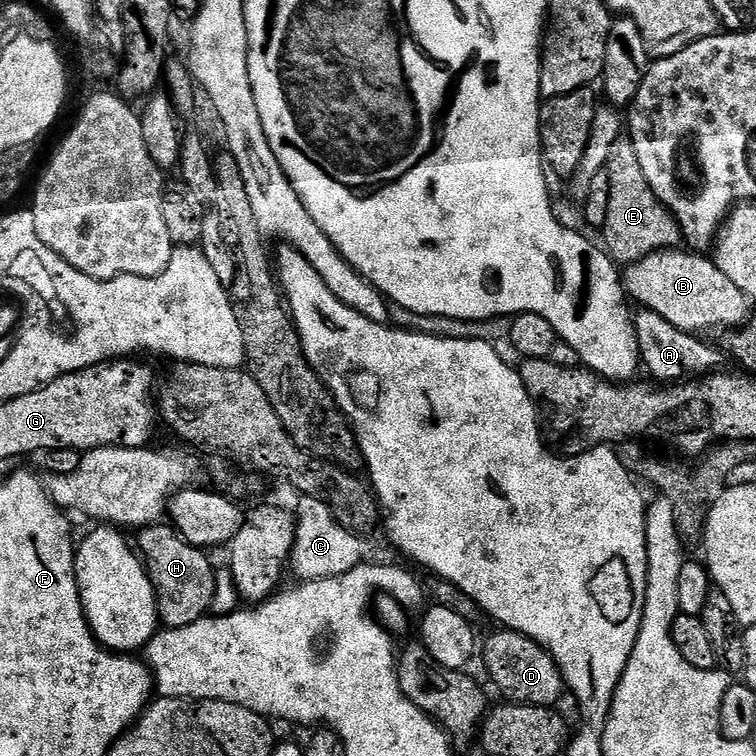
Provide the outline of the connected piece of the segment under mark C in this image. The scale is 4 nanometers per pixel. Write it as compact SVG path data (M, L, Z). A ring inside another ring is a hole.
M300 496L297 501L298 506L294 508L295 544L292 547L290 561L291 571L293 568L297 579L306 581L337 577L363 563L365 557L361 542L363 539L344 524L340 524L324 500L316 496Z

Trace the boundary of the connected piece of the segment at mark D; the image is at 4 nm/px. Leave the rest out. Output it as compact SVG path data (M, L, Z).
M496 630L488 641L483 641L482 656L484 652L484 668L488 671L490 679L496 683L505 701L526 706L550 708L559 705L559 700L566 696L566 685L560 667L554 658L538 642L520 632L511 630Z

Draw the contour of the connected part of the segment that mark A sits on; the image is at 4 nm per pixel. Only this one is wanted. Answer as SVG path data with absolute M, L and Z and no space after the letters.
M645 308L635 313L636 337L640 347L640 363L643 371L649 372L656 382L683 382L689 378L699 378L711 374L721 367L719 347L711 348L703 344L699 335L683 332L678 326L670 326L662 314L654 314L654 310Z

